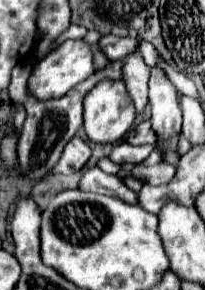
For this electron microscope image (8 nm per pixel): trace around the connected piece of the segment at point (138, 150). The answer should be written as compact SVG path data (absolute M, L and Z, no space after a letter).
M120 143L118 147L112 149L112 153L108 155L108 159L112 163L142 163L148 155L152 153L152 145L142 145L142 147L134 147L128 143Z

